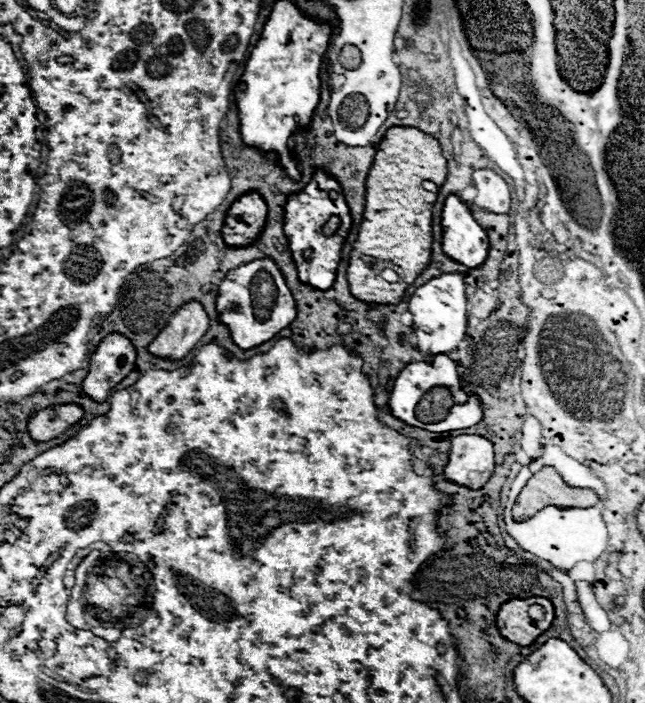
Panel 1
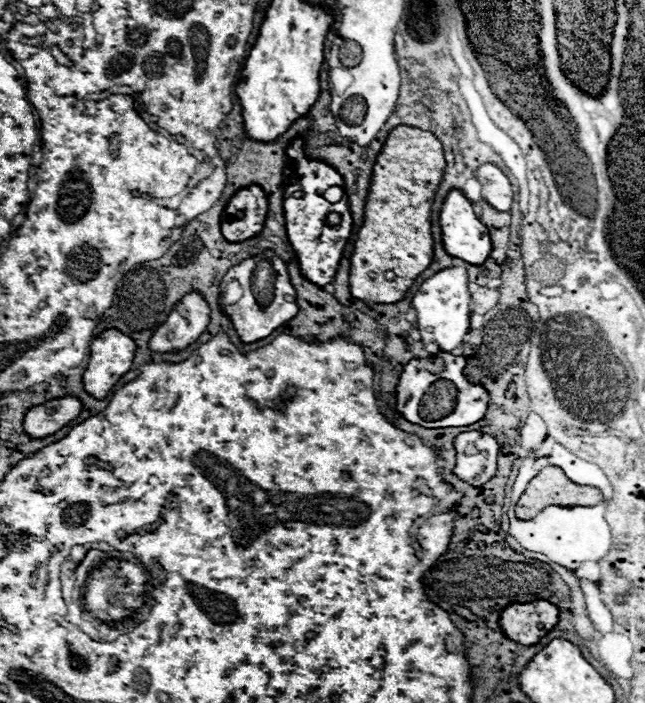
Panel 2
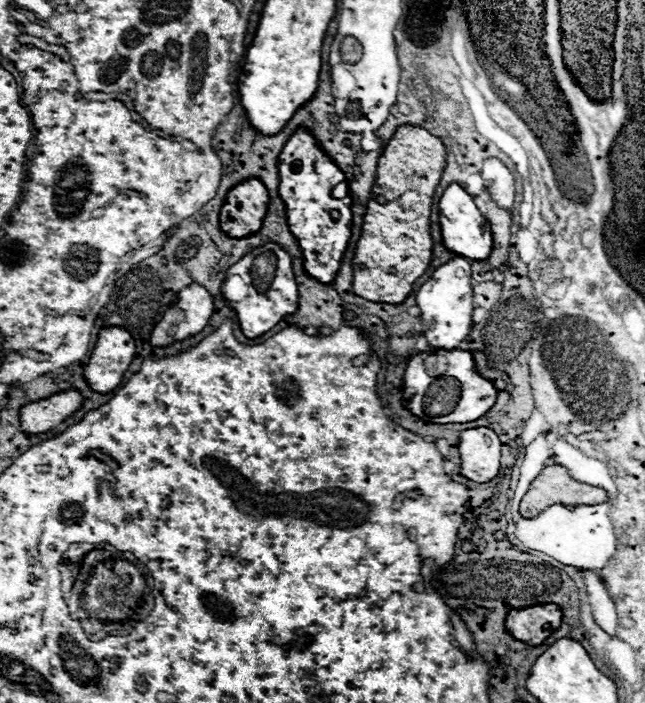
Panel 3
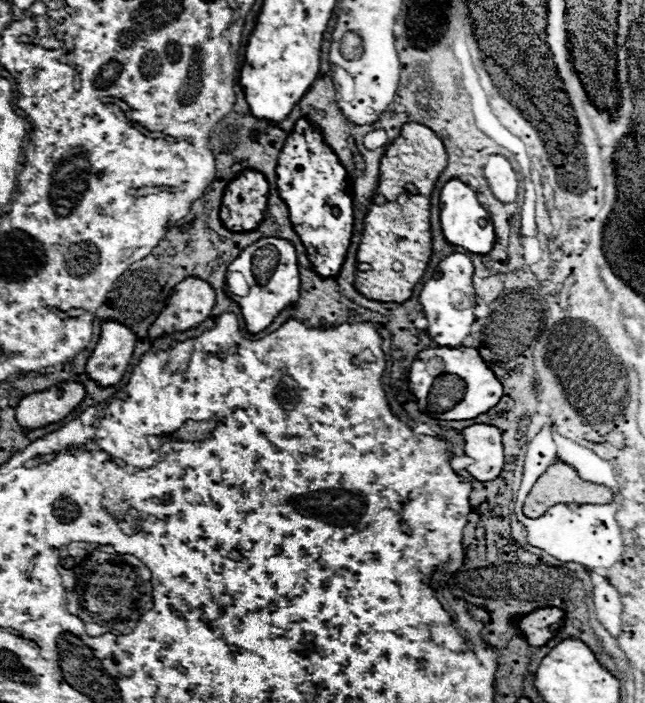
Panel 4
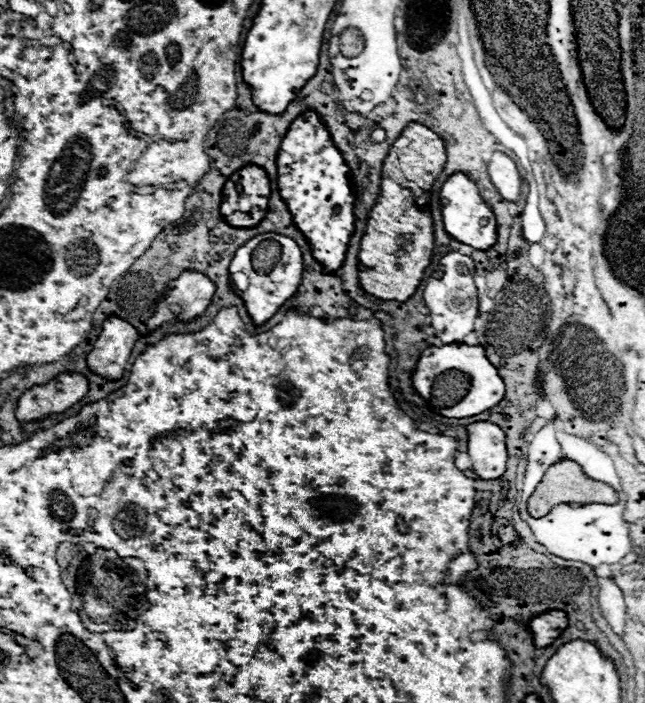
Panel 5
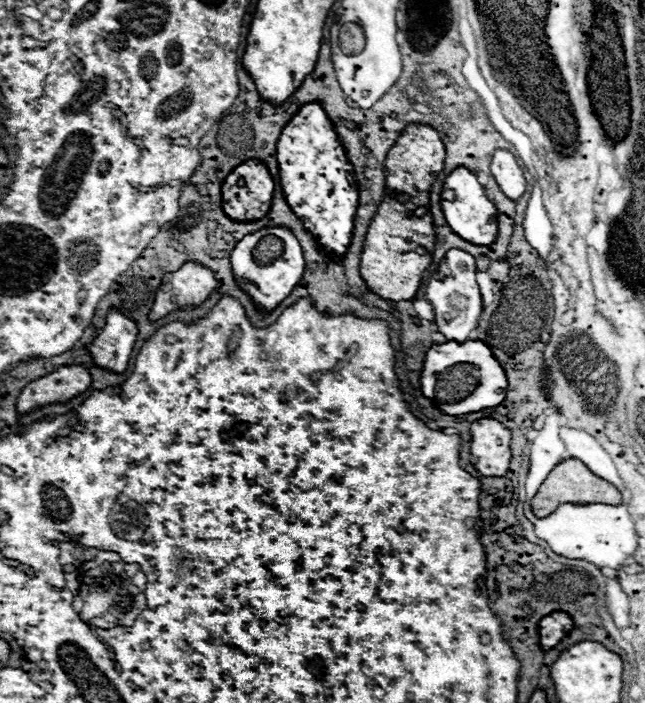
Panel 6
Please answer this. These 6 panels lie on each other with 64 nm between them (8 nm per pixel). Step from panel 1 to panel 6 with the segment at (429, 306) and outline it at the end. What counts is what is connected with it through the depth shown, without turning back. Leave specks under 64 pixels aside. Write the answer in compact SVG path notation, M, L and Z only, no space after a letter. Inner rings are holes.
M452 248L446 252L444 264L448 264L452 274L444 280L432 278L426 288L426 298L434 306L438 332L442 332L448 340L464 342L466 336L470 336L470 332L478 326L478 320L482 316L482 294L476 282L476 260L468 252Z

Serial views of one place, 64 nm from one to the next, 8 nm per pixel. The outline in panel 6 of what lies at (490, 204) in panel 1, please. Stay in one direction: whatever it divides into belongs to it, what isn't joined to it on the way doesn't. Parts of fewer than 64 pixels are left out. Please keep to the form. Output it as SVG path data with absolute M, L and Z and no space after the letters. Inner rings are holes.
M496 150L492 156L492 164L490 164L490 172L496 178L500 190L510 198L510 200L518 200L528 182L526 176L522 172L522 168L516 162L516 156L508 150Z

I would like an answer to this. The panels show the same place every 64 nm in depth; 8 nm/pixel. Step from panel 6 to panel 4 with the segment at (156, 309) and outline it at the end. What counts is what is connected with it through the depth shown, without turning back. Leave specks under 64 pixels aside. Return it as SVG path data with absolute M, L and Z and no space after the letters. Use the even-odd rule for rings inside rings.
M190 276L190 280L182 280L176 284L170 300L166 302L166 308L150 326L150 338L198 326L210 316L214 298L214 288L204 280L194 276Z

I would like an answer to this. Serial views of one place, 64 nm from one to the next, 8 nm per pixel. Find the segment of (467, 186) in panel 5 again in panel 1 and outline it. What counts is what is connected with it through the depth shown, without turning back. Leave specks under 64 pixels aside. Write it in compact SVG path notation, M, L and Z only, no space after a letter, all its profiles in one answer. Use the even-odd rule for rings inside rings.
M450 194L442 208L442 248L446 256L468 268L478 268L488 256L486 230L456 194Z

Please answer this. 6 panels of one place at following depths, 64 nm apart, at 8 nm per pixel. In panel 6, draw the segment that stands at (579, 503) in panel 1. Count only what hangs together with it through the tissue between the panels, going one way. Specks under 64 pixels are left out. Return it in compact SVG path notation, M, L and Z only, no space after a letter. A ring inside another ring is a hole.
M564 460L562 464L558 464L558 468L554 468L554 472L550 472L550 476L544 480L542 488L534 496L532 512L538 518L544 518L544 516L550 516L560 504L566 504L566 502L606 502L606 504L618 506L622 504L622 496L614 484L592 474L588 466L582 464L580 460Z

